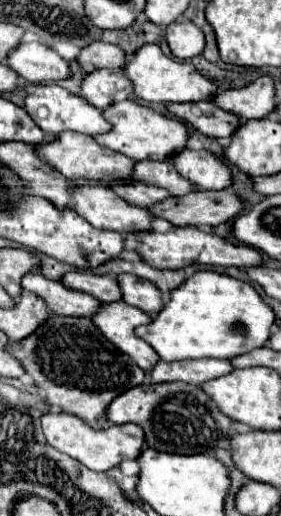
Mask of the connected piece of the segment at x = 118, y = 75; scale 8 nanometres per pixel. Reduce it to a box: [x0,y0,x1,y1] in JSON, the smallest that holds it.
[81,69,131,109]

